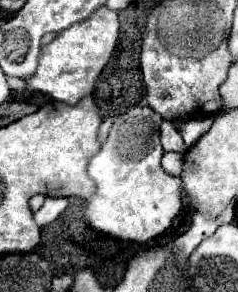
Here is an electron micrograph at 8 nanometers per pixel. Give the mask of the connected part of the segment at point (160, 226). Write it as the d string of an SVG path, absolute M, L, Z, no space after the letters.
M136 106L120 114L112 124L108 142L102 144L100 152L88 164L88 174L96 182L96 192L86 202L86 220L94 230L144 244L162 234L182 210L180 178L160 168L160 158L164 154L160 146L162 122L162 116L152 108Z

